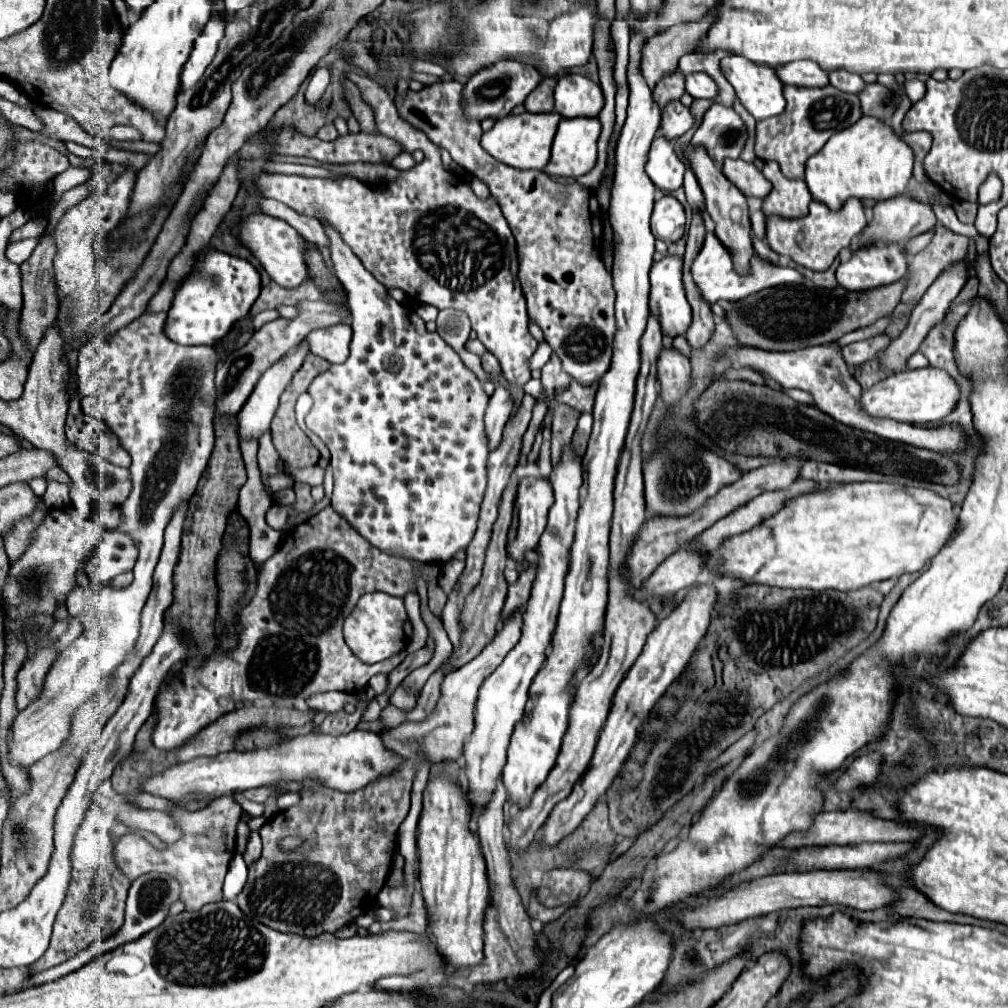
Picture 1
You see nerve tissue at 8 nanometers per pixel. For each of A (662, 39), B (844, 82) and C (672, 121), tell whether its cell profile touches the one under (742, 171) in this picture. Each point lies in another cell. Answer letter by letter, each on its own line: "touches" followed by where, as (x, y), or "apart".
A: apart
B: apart
C: apart

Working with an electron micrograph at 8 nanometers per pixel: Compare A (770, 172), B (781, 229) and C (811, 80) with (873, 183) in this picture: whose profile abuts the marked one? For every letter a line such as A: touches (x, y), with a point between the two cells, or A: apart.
A: touches (808, 188)
B: touches (841, 207)
C: apart

